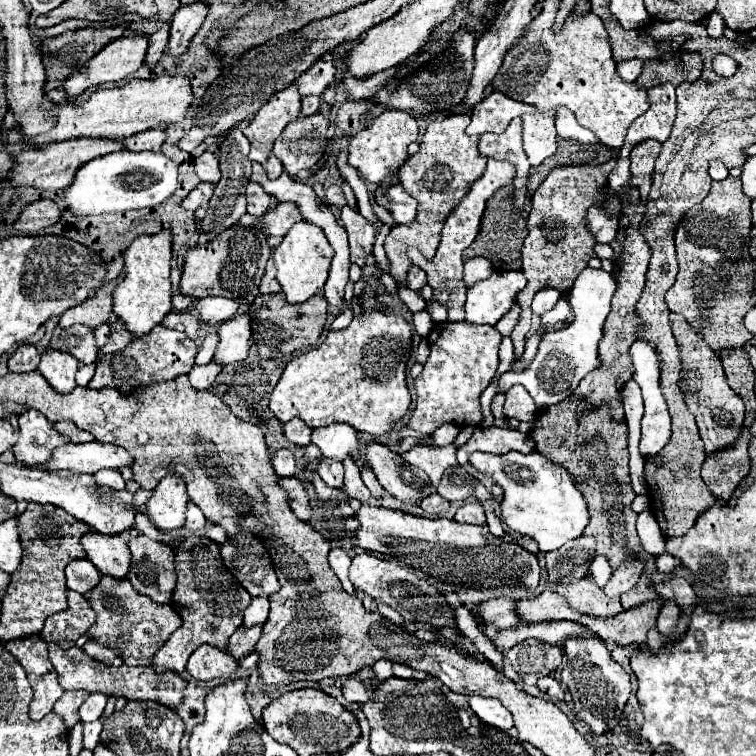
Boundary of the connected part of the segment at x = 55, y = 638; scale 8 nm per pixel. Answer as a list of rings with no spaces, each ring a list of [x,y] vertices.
[[[69,590],[69,608],[61,614],[49,616],[41,636],[47,642],[59,644],[63,650],[69,650],[75,646],[77,638],[89,630],[91,624],[95,624],[95,612],[89,606],[89,600]]]

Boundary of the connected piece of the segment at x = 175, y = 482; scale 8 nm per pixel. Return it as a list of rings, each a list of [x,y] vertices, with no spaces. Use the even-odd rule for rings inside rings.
[[[167,474],[153,490],[147,502],[147,516],[151,522],[165,532],[173,532],[185,524],[185,506],[189,494],[181,474]]]

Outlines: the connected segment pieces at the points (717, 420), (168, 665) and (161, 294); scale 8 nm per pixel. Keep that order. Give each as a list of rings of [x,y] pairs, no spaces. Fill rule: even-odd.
[[[671,314],[669,318],[671,318],[673,336],[683,356],[683,374],[681,374],[679,384],[681,384],[683,394],[687,396],[685,398],[687,408],[697,420],[701,440],[705,444],[705,452],[711,454],[715,450],[727,448],[729,444],[733,444],[733,440],[737,440],[739,430],[743,426],[743,400],[727,384],[719,354],[715,354],[709,348],[709,344],[699,336],[699,332],[691,328],[691,324],[683,316]]]
[[[191,536],[185,540],[175,556],[175,568],[177,588],[171,606],[179,612],[183,626],[173,632],[167,644],[155,654],[153,666],[157,668],[157,672],[171,670],[183,674],[191,652],[197,650],[201,644],[211,644],[219,650],[227,648],[231,634],[241,626],[241,616],[243,610],[251,604],[251,596],[241,584],[237,584],[237,580],[233,580],[233,576],[221,564],[219,546],[205,536]]]
[[[159,232],[157,236],[141,236],[125,252],[125,278],[113,292],[113,312],[125,328],[141,338],[147,336],[171,312],[171,234]]]

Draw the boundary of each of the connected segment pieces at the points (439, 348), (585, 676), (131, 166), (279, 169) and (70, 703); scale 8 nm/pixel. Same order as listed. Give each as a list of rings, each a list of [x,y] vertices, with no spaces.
[[[441,322],[429,334],[431,354],[423,372],[415,378],[417,402],[407,428],[427,436],[443,424],[479,426],[483,422],[479,396],[493,380],[499,366],[501,334],[495,326],[479,326],[469,322]]]
[[[595,634],[565,638],[563,650],[567,654],[567,664],[561,670],[561,680],[573,696],[577,716],[589,724],[593,736],[605,734],[607,730],[611,730],[619,724],[623,706],[631,692],[629,674],[613,660],[613,656],[607,650],[607,646],[603,644],[603,640],[597,638]]]
[[[119,150],[87,162],[77,170],[73,184],[67,188],[65,202],[77,218],[111,212],[151,208],[165,202],[177,188],[177,164],[163,152],[129,152]]]
[[[271,156],[271,158],[267,160],[267,164],[265,164],[265,170],[267,170],[267,176],[269,176],[271,180],[275,180],[275,178],[279,178],[279,176],[283,174],[283,164],[281,164],[279,158]]]
[[[67,690],[63,692],[63,696],[55,702],[53,712],[59,714],[65,722],[67,728],[71,728],[73,724],[79,722],[79,706],[89,698],[89,692],[85,690]]]

